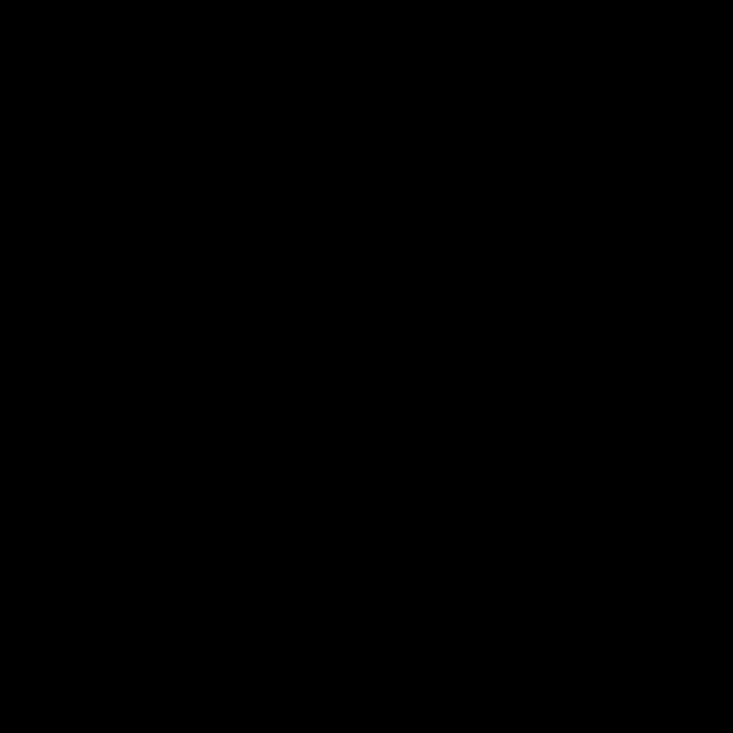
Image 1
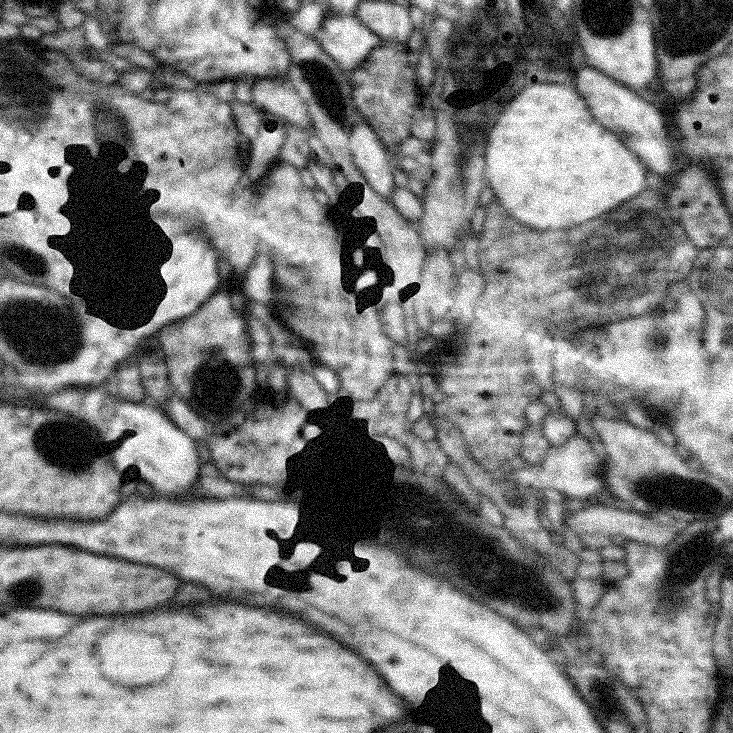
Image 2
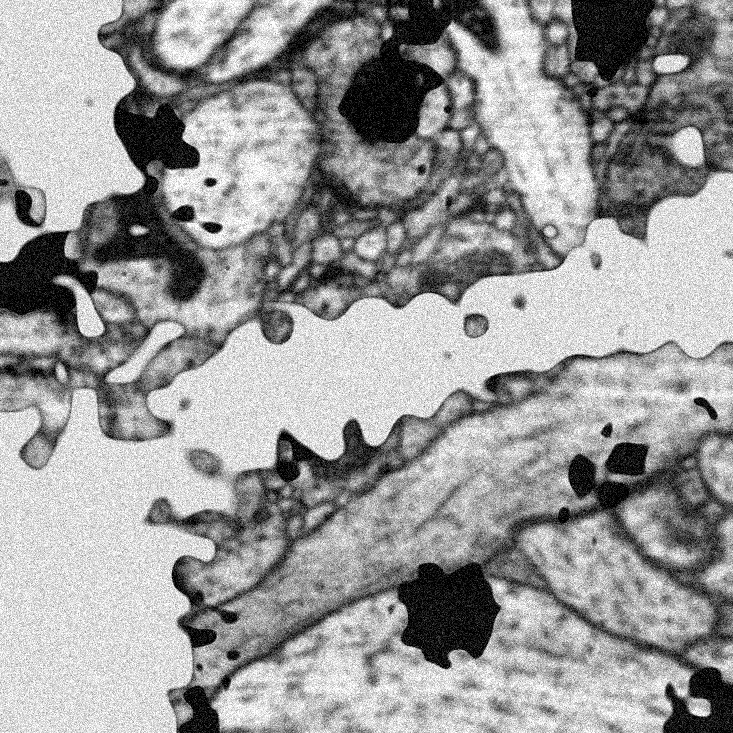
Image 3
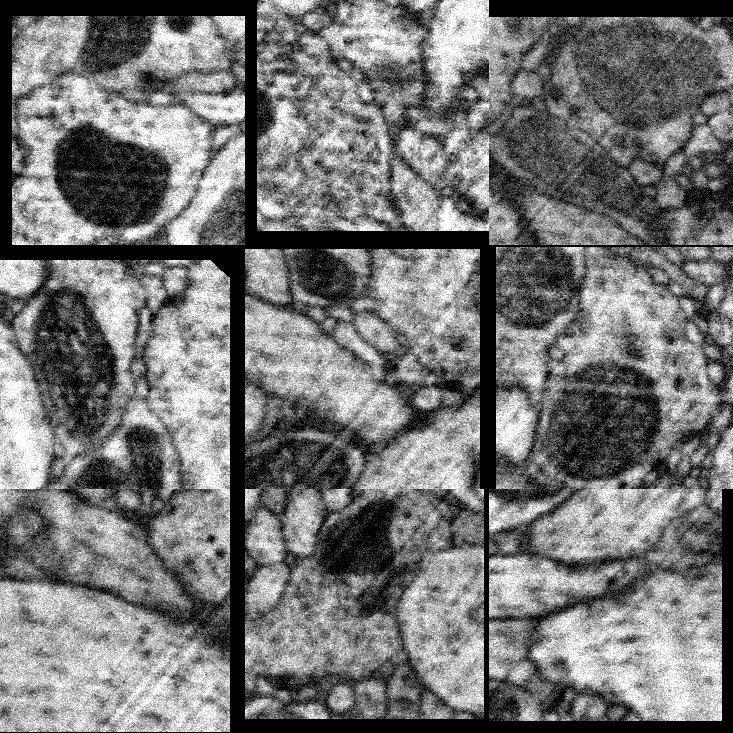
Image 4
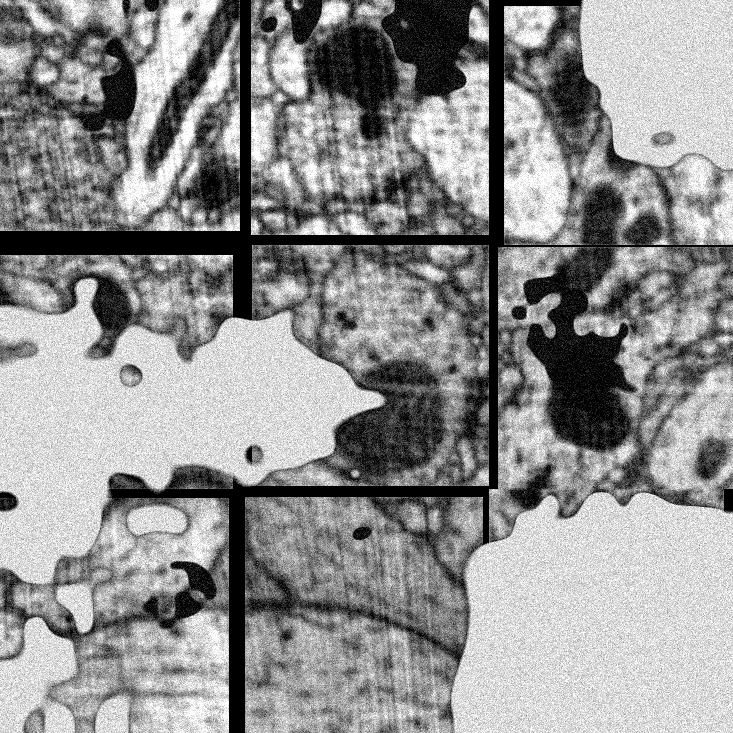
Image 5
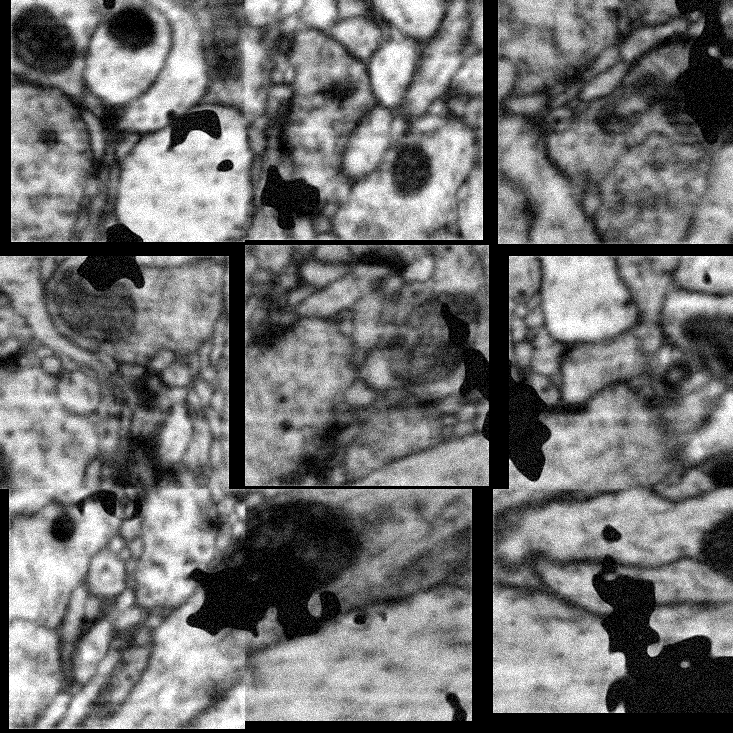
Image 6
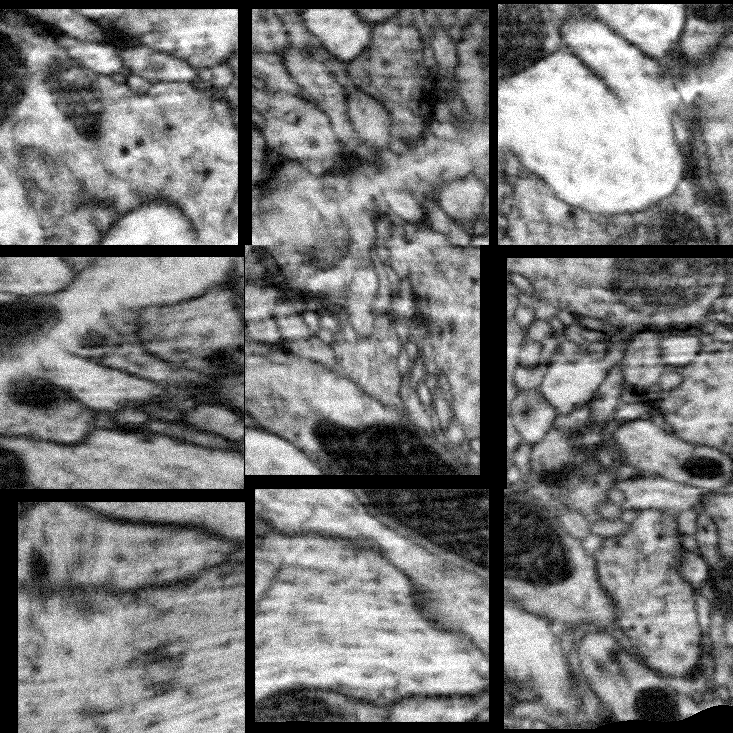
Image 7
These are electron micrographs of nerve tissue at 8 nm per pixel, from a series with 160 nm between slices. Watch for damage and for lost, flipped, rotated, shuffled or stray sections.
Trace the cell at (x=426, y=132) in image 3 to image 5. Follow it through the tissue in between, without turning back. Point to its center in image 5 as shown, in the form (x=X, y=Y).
(x=287, y=63)

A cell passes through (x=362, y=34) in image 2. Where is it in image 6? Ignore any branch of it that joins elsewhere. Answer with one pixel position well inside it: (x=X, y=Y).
(x=392, y=66)

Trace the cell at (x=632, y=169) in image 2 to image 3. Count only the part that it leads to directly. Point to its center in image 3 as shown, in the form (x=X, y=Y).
(x=238, y=168)

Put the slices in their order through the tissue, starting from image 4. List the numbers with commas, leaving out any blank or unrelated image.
4, 5, 3, 6, 7, 2

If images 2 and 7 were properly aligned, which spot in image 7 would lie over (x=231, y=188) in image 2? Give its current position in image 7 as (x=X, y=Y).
(x=228, y=198)

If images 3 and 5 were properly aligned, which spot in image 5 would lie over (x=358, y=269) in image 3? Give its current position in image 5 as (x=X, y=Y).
(x=379, y=275)

